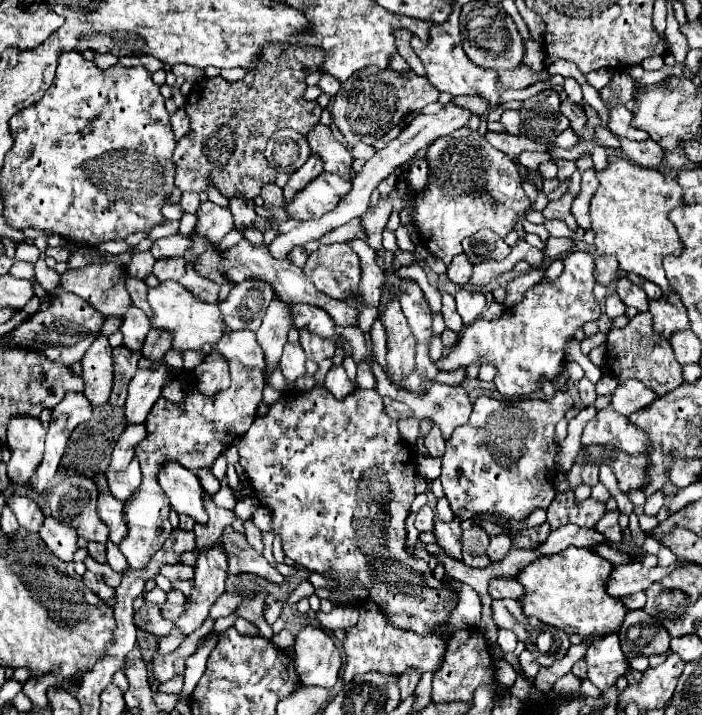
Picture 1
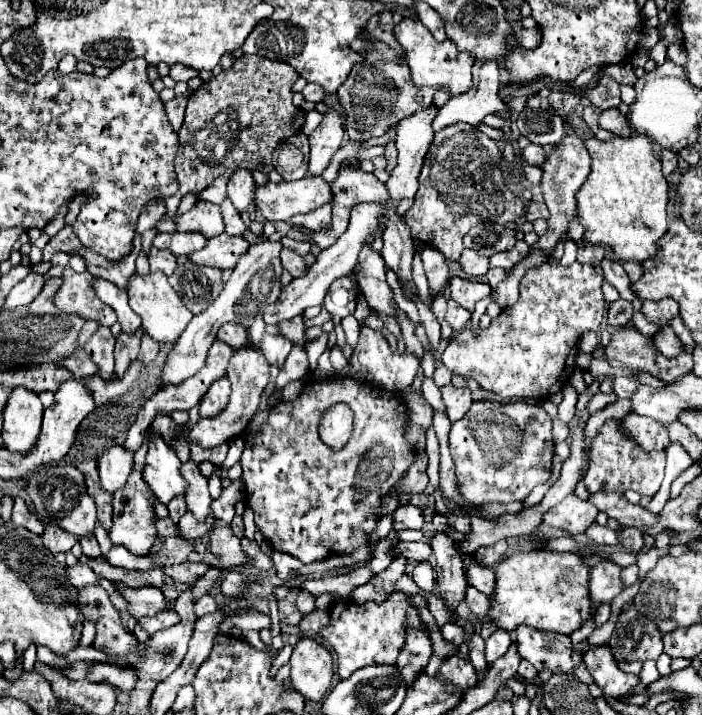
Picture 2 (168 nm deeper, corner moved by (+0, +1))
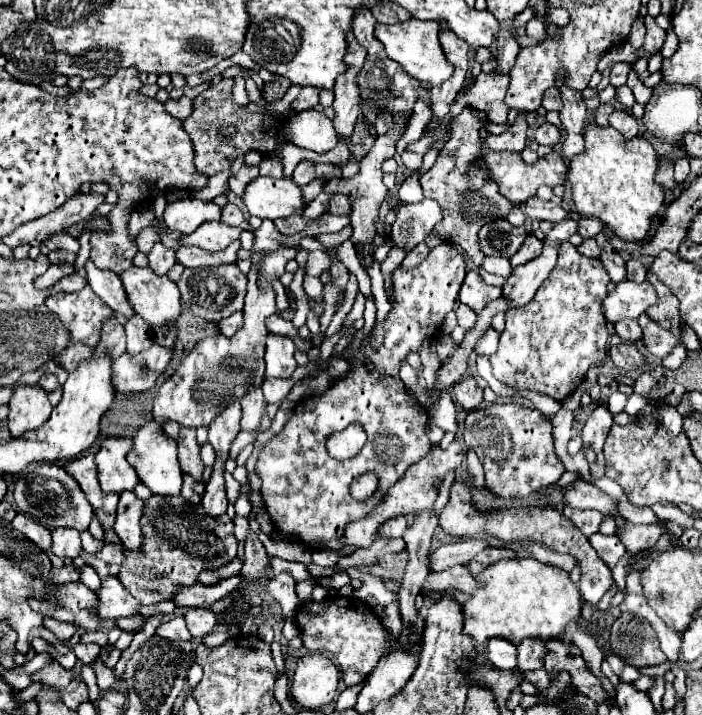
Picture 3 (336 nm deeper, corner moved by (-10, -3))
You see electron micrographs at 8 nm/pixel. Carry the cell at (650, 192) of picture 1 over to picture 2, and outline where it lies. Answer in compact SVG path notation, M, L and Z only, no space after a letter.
M631 136L609 142L589 138L585 146L593 160L591 174L577 192L577 214L585 226L585 240L609 246L621 262L653 260L659 252L657 242L667 234L669 186L649 138Z

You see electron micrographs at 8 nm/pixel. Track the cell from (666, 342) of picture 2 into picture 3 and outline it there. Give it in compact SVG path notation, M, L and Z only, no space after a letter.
M649 322L643 328L641 340L643 340L643 346L657 358L665 358L679 344L679 340L669 330L663 330L657 322Z

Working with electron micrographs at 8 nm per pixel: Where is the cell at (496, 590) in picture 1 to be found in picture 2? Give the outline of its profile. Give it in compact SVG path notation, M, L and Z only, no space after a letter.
M471 564L467 568L467 582L487 596L491 596L495 590L495 574L491 572L491 568L479 564Z

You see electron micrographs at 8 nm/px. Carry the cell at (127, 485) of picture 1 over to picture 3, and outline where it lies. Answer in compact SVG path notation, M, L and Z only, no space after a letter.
M105 438L95 454L95 464L99 472L99 486L105 492L133 490L139 484L135 470L127 464L127 450L131 450L131 438Z

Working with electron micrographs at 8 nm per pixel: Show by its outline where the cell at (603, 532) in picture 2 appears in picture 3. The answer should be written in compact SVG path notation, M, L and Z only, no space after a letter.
M593 534L589 538L591 546L597 550L597 554L601 556L601 560L609 566L615 568L615 564L621 560L621 556L625 554L625 546L619 542L619 538L615 536L603 536L603 534Z

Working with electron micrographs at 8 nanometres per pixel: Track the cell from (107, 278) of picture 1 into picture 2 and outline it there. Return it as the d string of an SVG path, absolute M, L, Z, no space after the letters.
M71 268L63 272L63 284L55 294L55 304L69 314L81 314L87 320L99 320L103 326L113 326L117 322L115 310L111 310L95 292L95 276L87 272L77 274Z

